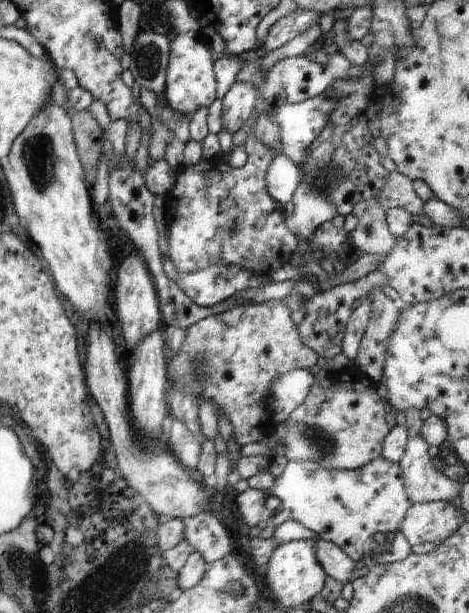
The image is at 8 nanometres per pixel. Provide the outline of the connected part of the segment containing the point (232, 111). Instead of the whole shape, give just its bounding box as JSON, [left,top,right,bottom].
[222,82,257,133]

